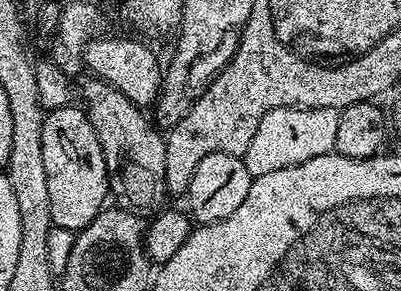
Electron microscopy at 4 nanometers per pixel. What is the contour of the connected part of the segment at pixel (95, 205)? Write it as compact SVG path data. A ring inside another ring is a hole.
M74 104L62 105L60 109L52 109L44 116L43 130L41 131L41 155L45 155L45 180L49 183L49 211L51 224L56 229L78 231L83 229L109 201L107 187L107 168L105 155L101 151L101 143L97 133L93 131L91 120L82 108L74 109Z

